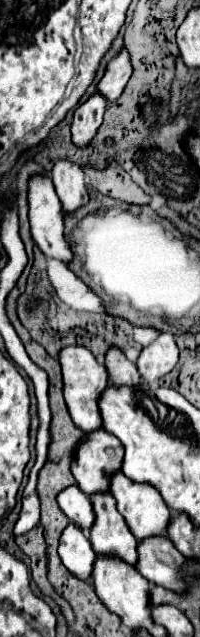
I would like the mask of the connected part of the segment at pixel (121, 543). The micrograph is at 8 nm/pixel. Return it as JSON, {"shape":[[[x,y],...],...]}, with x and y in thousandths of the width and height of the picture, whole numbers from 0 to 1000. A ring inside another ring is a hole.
{"shape":[[[475,776],[455,779],[455,788],[475,794],[475,826],[445,838],[465,863],[495,873],[585,876],[675,889],[695,879],[695,851],[655,838],[625,813],[585,804],[565,776]]]}

